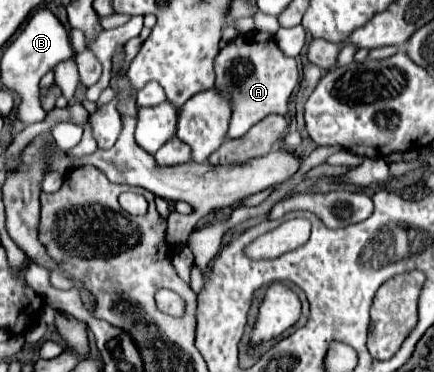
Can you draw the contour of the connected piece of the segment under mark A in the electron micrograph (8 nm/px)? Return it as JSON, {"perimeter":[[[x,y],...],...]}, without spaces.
{"perimeter":[[[237,36],[215,56],[215,90],[231,100],[231,122],[227,138],[241,138],[269,114],[285,116],[289,112],[289,96],[299,84],[295,58],[287,58],[275,44],[273,36]]]}

